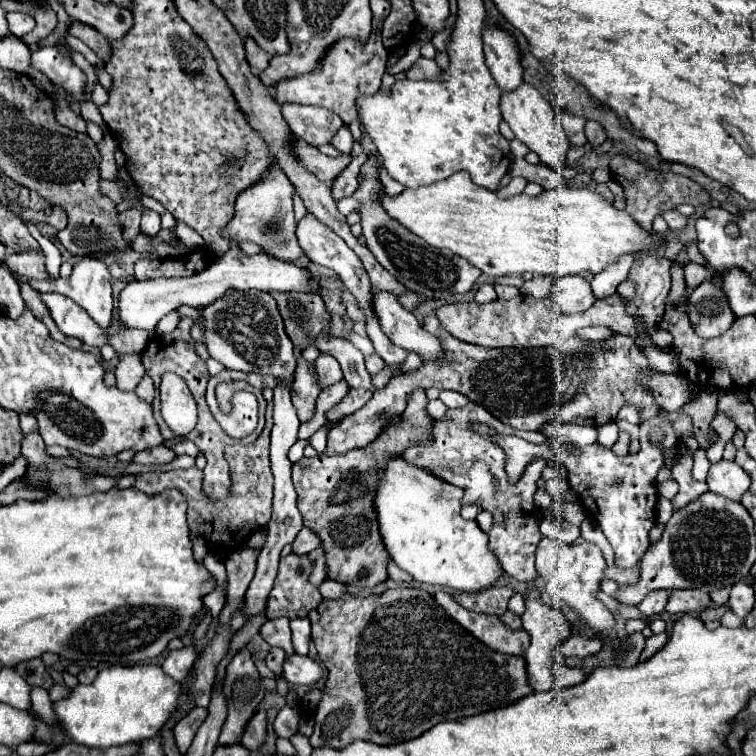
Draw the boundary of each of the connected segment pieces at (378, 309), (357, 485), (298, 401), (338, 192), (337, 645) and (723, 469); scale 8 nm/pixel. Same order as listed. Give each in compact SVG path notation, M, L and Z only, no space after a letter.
M374 293L374 313L380 319L382 331L394 345L420 355L424 361L438 361L444 357L440 341L428 331L424 331L416 317L404 307L400 307L398 299L392 293Z
M412 391L408 395L408 407L402 413L400 427L394 425L388 431L380 433L376 441L364 449L352 449L346 455L316 455L312 459L302 457L292 465L292 483L298 493L298 509L302 513L304 525L310 527L324 547L328 577L344 583L346 587L366 589L376 587L388 579L390 555L380 539L380 527L376 523L376 483L378 471L384 469L384 459L388 453L400 453L414 443L426 443L430 439L432 417L426 413L426 395L424 391Z
M298 357L298 367L294 373L294 393L292 393L292 403L296 405L300 421L308 421L314 417L316 409L316 397L320 395L324 387L318 383L314 363L304 361Z
M366 153L356 155L352 159L352 163L346 167L346 171L334 181L334 185L332 185L334 201L340 201L342 197L350 197L358 189L358 171L364 161L366 161Z
M388 589L372 597L346 593L338 601L324 599L318 613L320 619L312 625L312 641L328 669L328 679L316 709L316 727L310 735L314 749L344 749L358 739L376 745L410 741L442 721L506 707L532 693L522 657L490 651L454 623L422 589Z
M722 459L710 467L706 483L712 493L728 497L732 501L740 501L752 481L750 475L744 469L740 469L734 461Z

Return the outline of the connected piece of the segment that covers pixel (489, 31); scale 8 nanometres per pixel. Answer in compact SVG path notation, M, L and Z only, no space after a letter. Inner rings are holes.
M488 25L484 29L484 53L486 65L502 91L516 91L522 83L522 67L518 47L512 35L500 27Z

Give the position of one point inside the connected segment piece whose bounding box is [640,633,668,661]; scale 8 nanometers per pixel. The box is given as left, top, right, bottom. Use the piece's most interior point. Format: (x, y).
(656, 642)

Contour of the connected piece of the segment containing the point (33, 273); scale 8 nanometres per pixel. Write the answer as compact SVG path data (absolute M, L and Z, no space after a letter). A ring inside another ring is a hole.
M30 251L30 253L20 253L20 255L10 255L4 259L6 265L24 277L34 277L34 279L46 279L46 267L44 267L44 253L40 251Z

